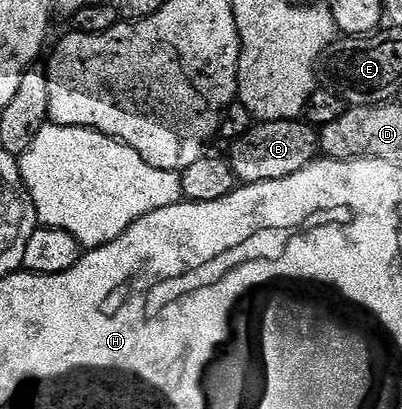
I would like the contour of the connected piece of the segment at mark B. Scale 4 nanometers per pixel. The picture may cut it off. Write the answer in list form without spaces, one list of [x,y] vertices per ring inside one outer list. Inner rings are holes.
[[[268,120],[255,123],[240,138],[236,138],[230,145],[228,159],[234,177],[242,184],[259,184],[272,182],[280,178],[288,178],[296,174],[296,170],[304,170],[320,156],[320,136],[311,125],[296,120]]]

